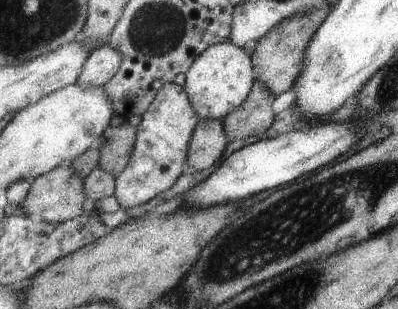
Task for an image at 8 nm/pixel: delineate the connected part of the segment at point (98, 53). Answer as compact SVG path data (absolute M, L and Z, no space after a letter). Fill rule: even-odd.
M109 45L101 47L92 51L76 83L83 87L105 86L110 78L117 75L120 67L121 53Z

